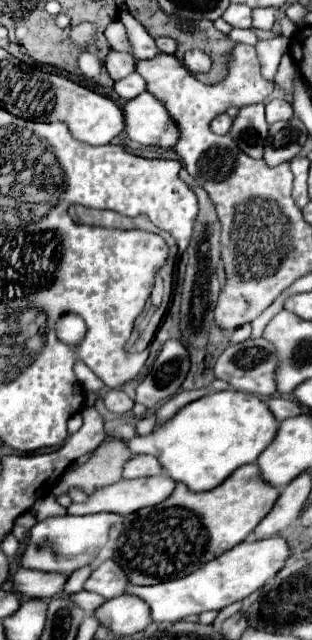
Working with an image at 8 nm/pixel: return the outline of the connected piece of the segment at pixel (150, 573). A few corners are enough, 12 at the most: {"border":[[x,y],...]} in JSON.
{"border":[[256,464],[210,492],[178,484],[126,516],[114,560],[138,586],[240,544],[278,488]]}

